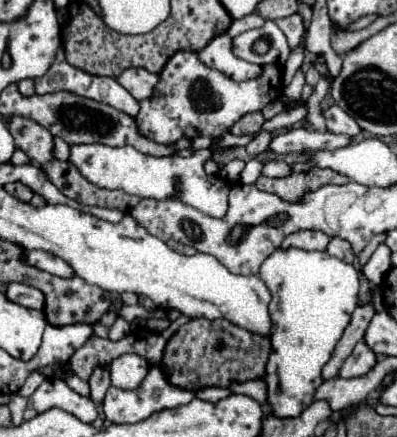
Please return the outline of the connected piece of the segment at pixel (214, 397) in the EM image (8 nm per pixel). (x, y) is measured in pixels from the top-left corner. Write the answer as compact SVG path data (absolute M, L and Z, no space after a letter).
M211 386L211 388L203 388L203 390L197 390L195 392L195 396L199 398L199 400L205 400L205 402L219 402L219 400L223 400L223 398L227 398L227 396L231 396L233 392L229 390L229 388L215 388L215 386Z

